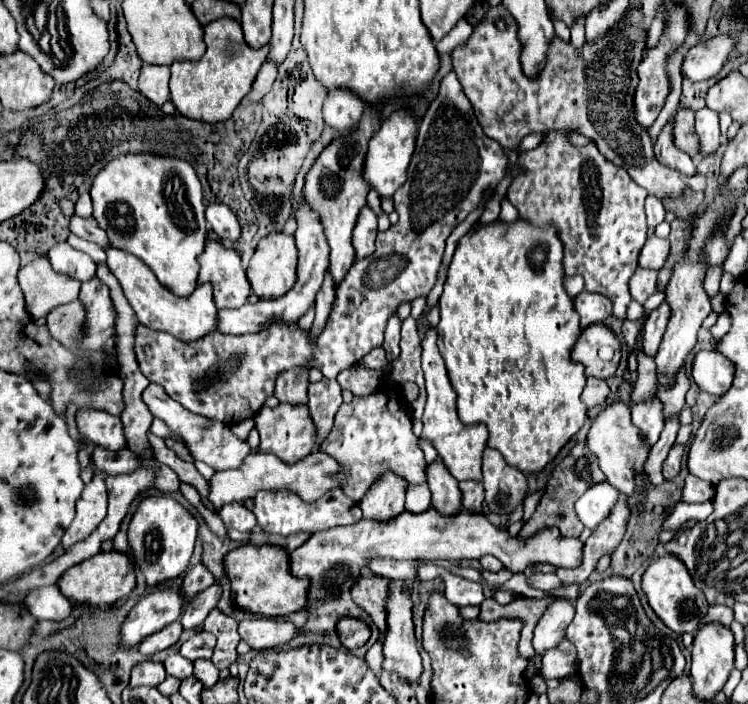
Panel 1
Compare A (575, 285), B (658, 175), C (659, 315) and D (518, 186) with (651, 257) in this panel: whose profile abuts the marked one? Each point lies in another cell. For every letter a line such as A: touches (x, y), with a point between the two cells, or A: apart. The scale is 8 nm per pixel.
A: apart
B: apart
C: apart
D: touches (640, 251)

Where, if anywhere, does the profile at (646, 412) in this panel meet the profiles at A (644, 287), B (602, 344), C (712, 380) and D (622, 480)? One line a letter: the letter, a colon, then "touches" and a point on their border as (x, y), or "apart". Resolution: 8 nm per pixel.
A: apart
B: apart
C: apart
D: touches (638, 428)

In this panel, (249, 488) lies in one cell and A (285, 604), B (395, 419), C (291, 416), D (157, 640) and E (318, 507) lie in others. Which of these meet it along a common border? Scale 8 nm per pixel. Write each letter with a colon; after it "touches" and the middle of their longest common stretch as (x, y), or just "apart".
A: apart
B: touches (336, 463)
C: touches (284, 460)
D: apart
E: touches (294, 492)

